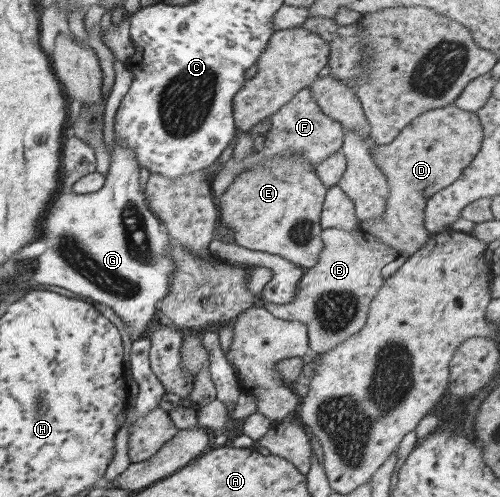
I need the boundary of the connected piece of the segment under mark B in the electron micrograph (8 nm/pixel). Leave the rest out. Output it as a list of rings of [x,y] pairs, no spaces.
[[[341,228],[322,229],[320,233],[324,246],[315,266],[306,268],[298,283],[298,290],[293,301],[284,304],[271,303],[258,298],[259,304],[268,309],[275,317],[285,321],[300,321],[307,326],[308,344],[312,353],[322,354],[344,342],[350,335],[356,334],[364,325],[367,314],[380,287],[384,284],[382,269],[397,258],[398,251],[383,243],[374,235],[361,228],[342,230]]]

